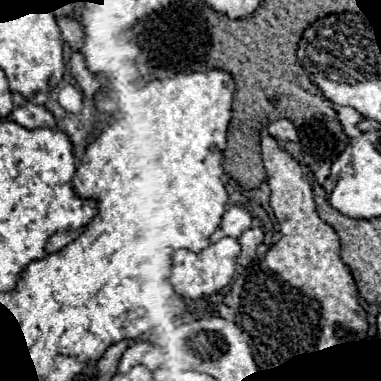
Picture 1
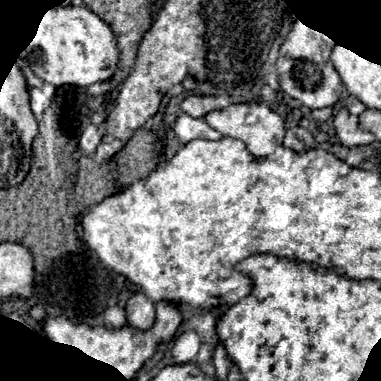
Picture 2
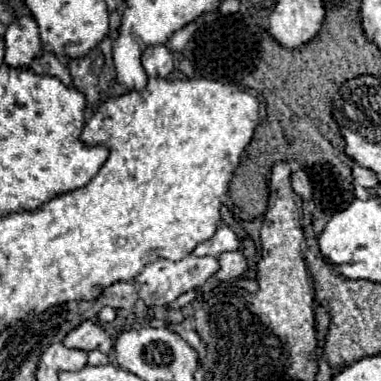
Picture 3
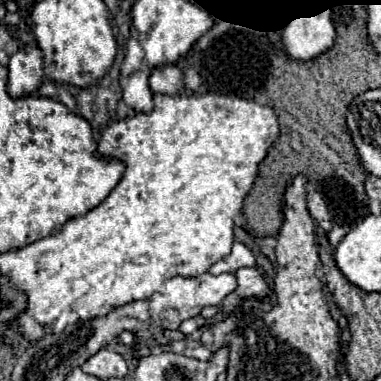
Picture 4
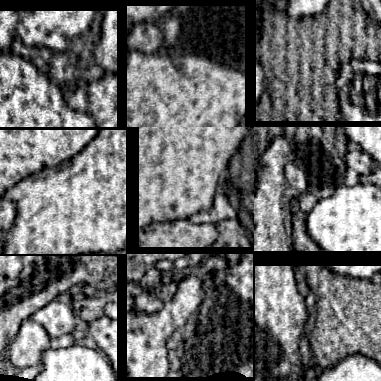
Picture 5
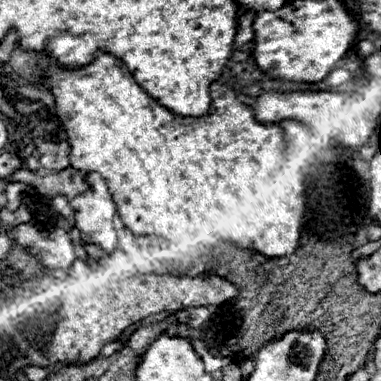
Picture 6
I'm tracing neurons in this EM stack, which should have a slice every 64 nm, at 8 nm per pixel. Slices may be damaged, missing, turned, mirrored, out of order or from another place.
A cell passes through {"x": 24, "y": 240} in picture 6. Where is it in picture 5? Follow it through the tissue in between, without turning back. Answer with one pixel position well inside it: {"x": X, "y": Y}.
{"x": 141, "y": 341}

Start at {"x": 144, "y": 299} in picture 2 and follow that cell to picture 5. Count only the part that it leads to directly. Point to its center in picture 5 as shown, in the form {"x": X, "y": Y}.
{"x": 145, "y": 38}

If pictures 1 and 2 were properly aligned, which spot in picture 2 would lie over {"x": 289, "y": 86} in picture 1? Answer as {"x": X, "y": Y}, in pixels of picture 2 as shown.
{"x": 53, "y": 170}

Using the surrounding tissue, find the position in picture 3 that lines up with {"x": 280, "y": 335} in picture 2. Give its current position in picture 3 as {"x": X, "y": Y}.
{"x": 25, "y": 125}

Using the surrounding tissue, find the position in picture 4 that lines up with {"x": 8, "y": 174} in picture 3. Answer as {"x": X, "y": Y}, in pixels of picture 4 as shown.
{"x": 19, "y": 199}

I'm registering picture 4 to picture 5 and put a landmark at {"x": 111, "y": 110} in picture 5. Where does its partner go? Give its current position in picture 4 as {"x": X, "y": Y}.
{"x": 143, "y": 148}

